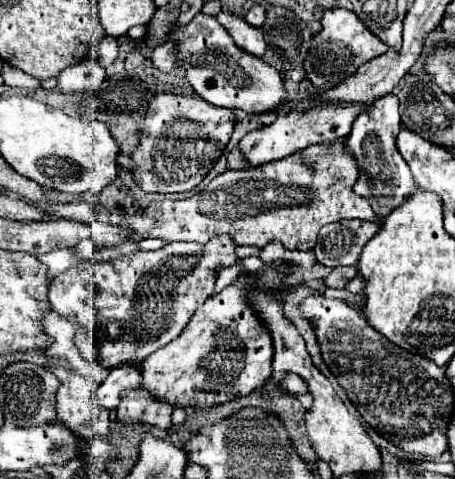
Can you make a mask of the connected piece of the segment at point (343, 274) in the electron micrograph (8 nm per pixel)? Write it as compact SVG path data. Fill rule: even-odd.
M335 267L325 279L325 287L333 287L333 289L343 289L345 283L357 275L357 269L355 267Z

